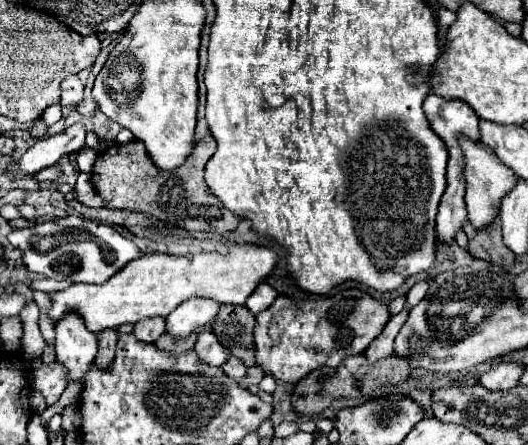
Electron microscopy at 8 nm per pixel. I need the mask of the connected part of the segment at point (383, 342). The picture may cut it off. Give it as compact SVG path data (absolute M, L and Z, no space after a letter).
M401 311L389 319L389 323L385 325L385 331L381 331L381 335L365 351L369 363L375 363L377 359L383 359L393 353L393 341L397 337L399 329L403 327L403 323L407 321L407 315L409 315L409 311Z

